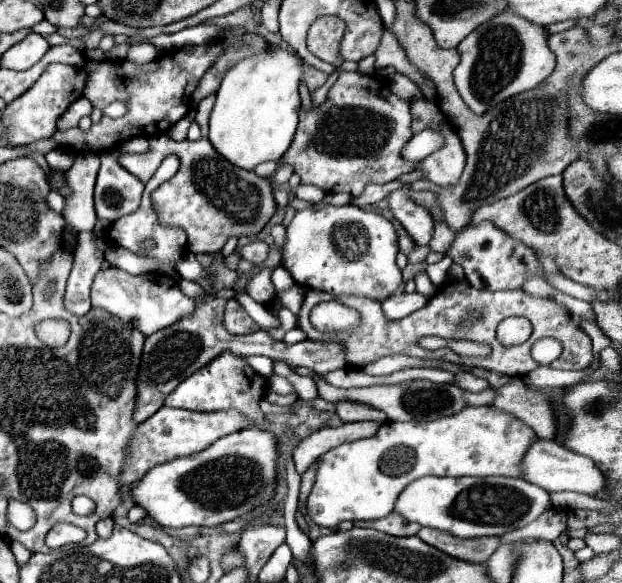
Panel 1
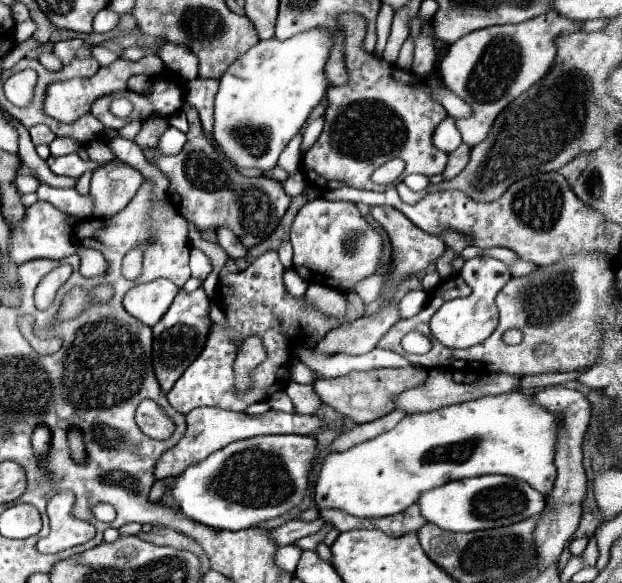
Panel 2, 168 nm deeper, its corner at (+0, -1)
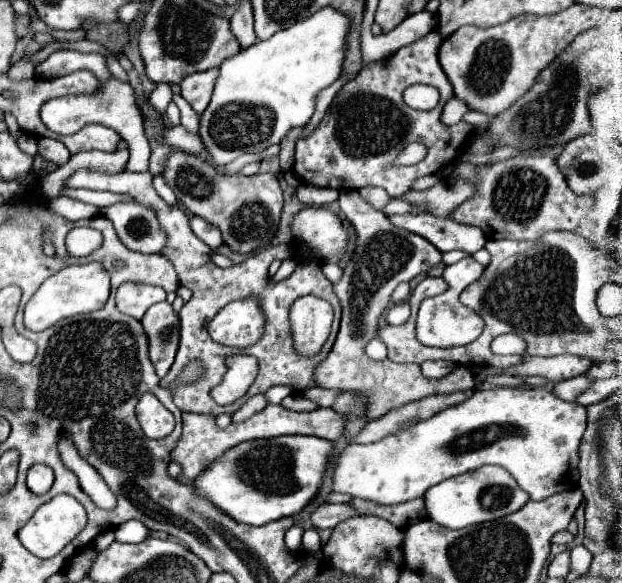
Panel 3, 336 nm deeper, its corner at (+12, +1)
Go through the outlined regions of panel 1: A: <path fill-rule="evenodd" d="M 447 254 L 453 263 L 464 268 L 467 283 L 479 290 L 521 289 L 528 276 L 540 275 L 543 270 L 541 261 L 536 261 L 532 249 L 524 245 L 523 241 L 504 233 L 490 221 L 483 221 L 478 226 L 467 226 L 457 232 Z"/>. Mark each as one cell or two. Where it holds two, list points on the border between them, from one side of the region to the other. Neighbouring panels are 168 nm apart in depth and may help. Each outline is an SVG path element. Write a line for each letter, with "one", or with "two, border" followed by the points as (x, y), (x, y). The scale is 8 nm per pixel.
A: one

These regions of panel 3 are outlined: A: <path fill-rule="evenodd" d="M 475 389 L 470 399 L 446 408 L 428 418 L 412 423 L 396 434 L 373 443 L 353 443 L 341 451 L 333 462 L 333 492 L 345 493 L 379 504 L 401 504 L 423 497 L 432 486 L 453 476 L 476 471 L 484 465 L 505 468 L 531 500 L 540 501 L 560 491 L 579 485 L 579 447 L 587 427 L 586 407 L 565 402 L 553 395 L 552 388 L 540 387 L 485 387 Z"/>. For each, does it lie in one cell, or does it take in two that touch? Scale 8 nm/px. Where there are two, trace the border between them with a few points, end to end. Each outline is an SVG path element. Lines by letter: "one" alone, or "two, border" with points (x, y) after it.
A: one

